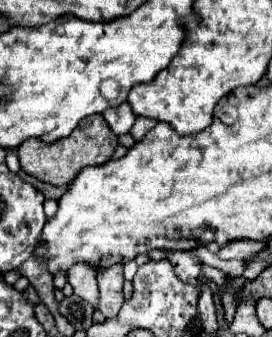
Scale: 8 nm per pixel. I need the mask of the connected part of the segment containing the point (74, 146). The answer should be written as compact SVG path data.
M102 123L102 129L96 137L88 137L82 127L76 127L76 131L72 131L72 135L68 135L68 139L58 139L56 143L44 143L40 139L26 139L16 149L16 155L20 159L22 171L26 171L28 175L32 175L40 181L52 183L52 185L66 185L84 167L106 163L112 157L116 147L118 147L118 137L112 133L108 123Z

